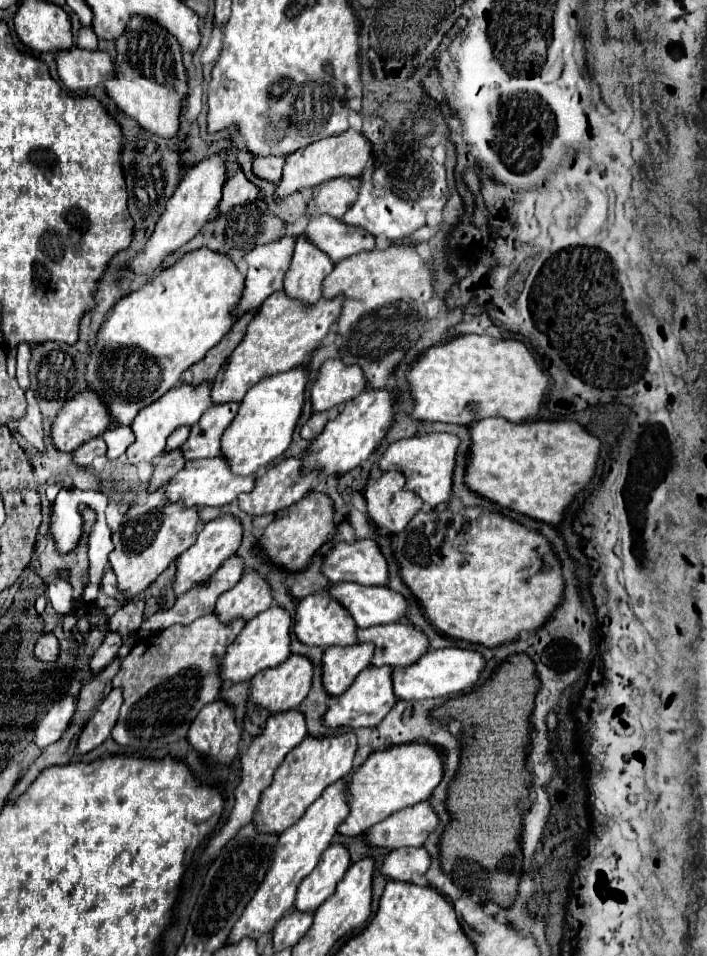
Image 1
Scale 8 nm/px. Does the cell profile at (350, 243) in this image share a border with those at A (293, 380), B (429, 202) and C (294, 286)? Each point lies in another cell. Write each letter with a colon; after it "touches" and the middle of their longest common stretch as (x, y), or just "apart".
A: apart
B: touches (361, 229)
C: touches (319, 249)

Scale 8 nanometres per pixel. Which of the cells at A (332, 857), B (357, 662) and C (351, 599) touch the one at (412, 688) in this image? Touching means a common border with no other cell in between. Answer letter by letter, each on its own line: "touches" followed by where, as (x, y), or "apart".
A: apart
B: apart
C: apart

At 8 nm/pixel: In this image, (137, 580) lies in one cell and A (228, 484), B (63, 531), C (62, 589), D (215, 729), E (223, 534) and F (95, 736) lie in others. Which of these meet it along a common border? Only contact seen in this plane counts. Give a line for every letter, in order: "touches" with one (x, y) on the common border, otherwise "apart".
A: touches (176, 502)
B: apart
C: apart
D: apart
E: touches (189, 546)
F: apart

